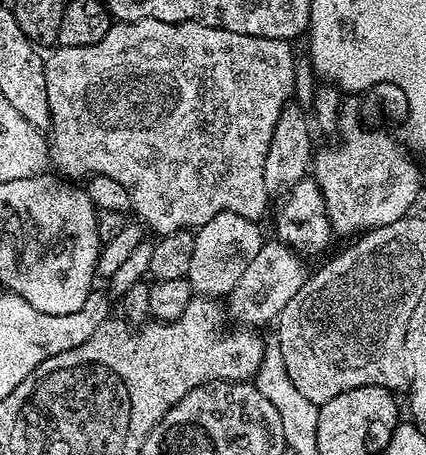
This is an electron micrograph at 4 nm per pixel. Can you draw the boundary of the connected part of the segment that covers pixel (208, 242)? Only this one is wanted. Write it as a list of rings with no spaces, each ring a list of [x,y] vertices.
[[[221,212],[209,220],[209,224],[198,227],[193,246],[193,257],[189,264],[187,278],[196,295],[204,298],[222,299],[231,293],[231,289],[241,280],[249,260],[261,252],[265,235],[259,231],[258,221],[237,216],[233,212]]]

